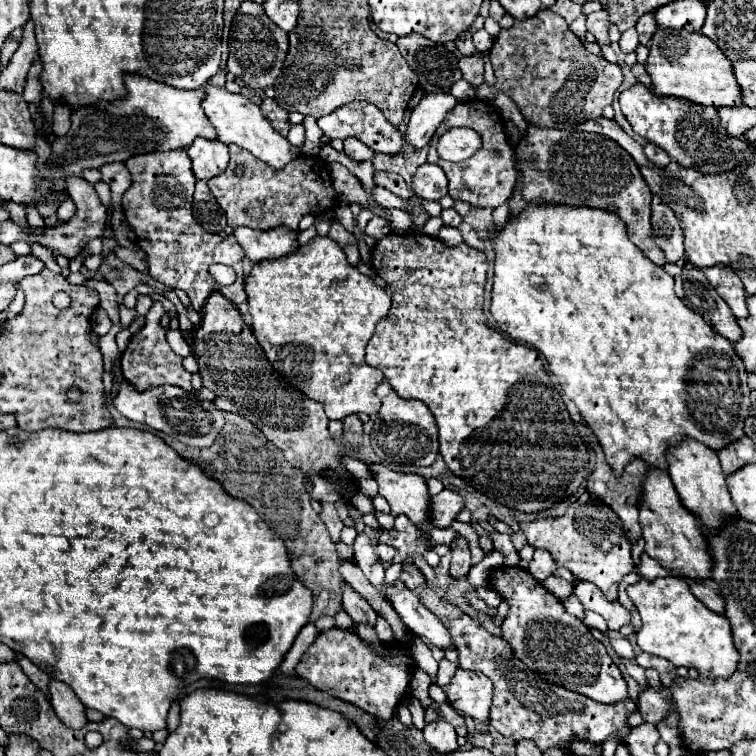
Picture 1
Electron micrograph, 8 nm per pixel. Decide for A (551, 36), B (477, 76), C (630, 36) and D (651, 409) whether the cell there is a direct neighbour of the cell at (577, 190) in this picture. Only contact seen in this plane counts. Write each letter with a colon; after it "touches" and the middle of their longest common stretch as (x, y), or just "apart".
A: touches (554, 128)
B: apart
C: apart
D: touches (601, 209)

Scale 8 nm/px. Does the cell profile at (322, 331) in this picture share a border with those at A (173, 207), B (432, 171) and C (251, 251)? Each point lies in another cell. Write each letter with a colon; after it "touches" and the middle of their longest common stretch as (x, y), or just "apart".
A: touches (244, 289)
B: apart
C: touches (277, 257)

